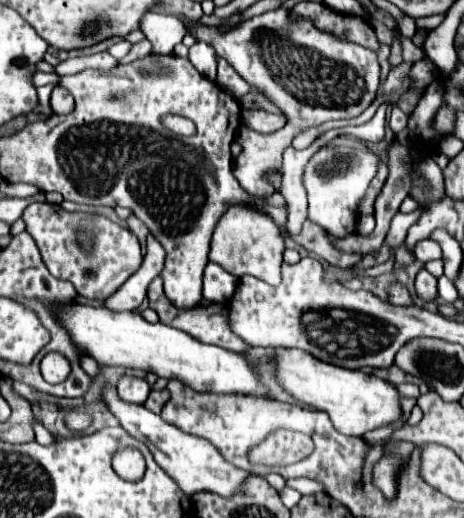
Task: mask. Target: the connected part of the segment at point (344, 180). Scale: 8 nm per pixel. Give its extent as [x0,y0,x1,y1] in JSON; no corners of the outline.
[303,136,377,238]

